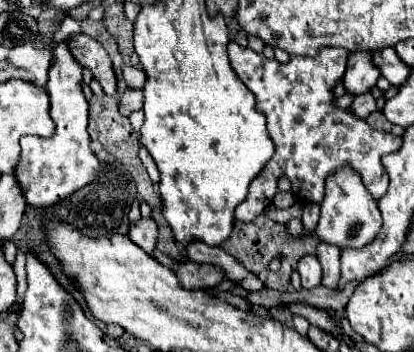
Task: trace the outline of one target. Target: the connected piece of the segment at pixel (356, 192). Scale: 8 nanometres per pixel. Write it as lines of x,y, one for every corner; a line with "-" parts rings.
344,167
344,171
338,171
338,175
330,175
330,179
326,181
326,195
320,203
320,221
316,227
316,237
340,249
344,247
358,249
374,241
380,227
382,217
378,205
370,191
366,191
362,179
358,179
358,173
350,171
350,167

